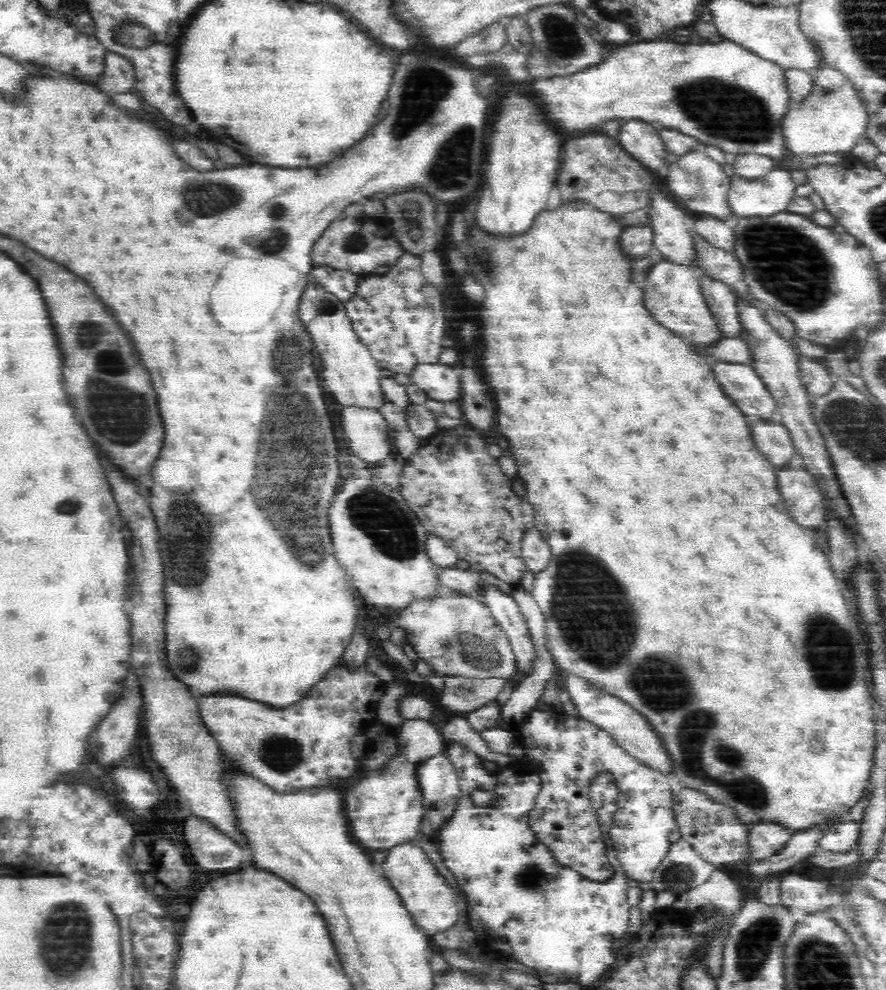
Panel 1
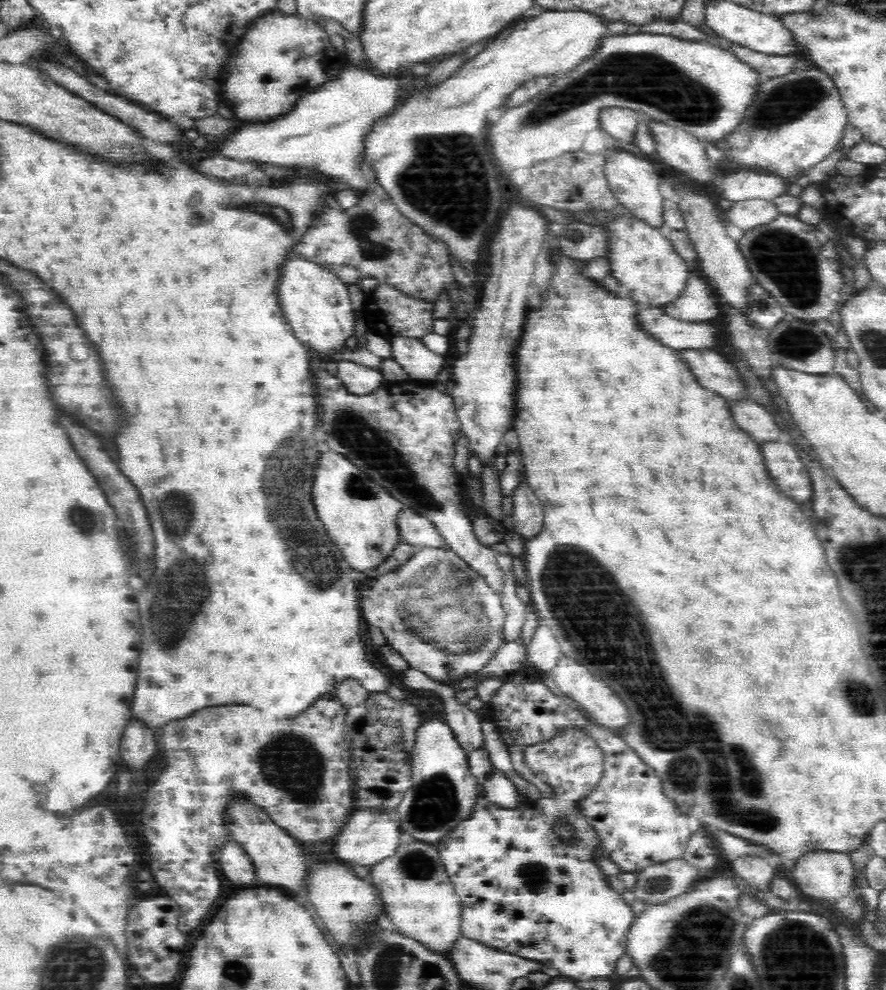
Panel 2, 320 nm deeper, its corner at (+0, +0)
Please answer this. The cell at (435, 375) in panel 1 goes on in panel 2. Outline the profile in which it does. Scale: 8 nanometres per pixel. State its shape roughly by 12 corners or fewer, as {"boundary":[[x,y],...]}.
{"boundary":[[394,338],[392,358],[420,385],[448,367],[420,339]]}

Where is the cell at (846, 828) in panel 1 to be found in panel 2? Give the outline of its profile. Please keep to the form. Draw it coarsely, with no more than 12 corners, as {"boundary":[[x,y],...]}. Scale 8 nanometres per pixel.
{"boundary":[[808,852],[788,874],[833,905],[852,886],[849,852]]}

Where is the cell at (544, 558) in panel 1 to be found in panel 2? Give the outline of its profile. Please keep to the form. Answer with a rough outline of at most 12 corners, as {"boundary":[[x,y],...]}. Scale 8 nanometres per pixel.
{"boundary":[[522,484],[513,494],[512,524],[524,542],[544,528],[533,491]]}

